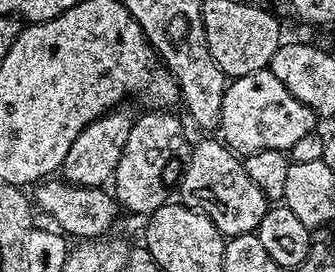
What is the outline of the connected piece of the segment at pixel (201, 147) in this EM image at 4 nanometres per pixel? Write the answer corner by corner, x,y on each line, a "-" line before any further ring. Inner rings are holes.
221,139
202,140
190,149
190,161
182,171
182,179
176,189
181,203
187,208
204,213
221,232
229,238
257,233
260,222
264,218
268,201
252,178
248,178
248,170
244,170
242,160
226,147

